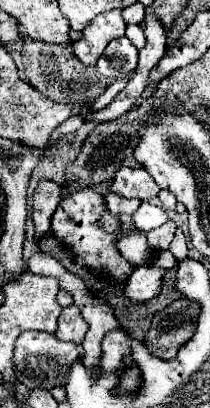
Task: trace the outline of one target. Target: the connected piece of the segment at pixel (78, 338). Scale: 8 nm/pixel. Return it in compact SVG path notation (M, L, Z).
M70 305L70 307L64 307L62 309L62 315L58 319L58 329L56 329L56 337L60 341L72 341L76 345L82 343L84 335L88 331L88 325L84 323L82 315L80 315L80 309Z

